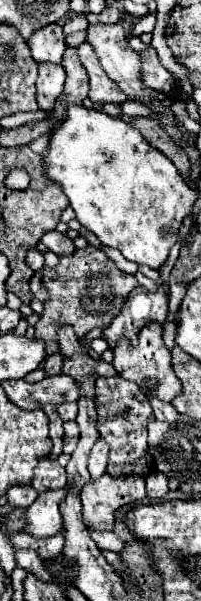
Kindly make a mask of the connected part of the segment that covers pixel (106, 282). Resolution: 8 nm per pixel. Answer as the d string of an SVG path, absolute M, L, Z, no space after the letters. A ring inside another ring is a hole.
M94 247L78 249L72 257L60 257L56 269L44 269L44 285L50 291L50 301L44 303L44 313L36 323L36 339L44 339L46 355L58 353L60 345L52 345L58 329L64 325L74 327L78 333L88 333L94 327L106 327L124 305L126 295L138 287L134 275L120 271L106 253ZM50 277L50 279L48 279Z

